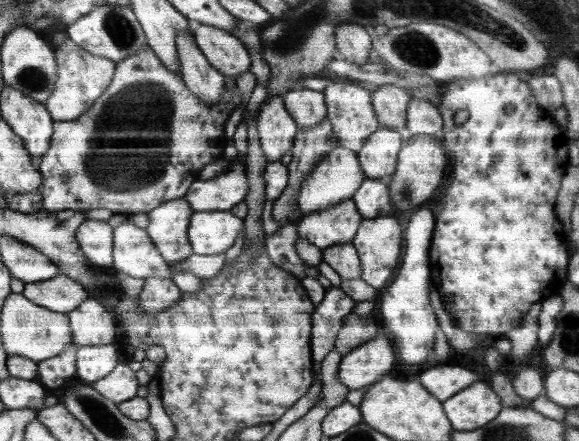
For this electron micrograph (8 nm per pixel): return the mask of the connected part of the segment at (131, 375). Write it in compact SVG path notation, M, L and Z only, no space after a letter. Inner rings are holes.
M119 364L110 375L90 385L117 404L133 399L140 387L136 374L126 364Z

